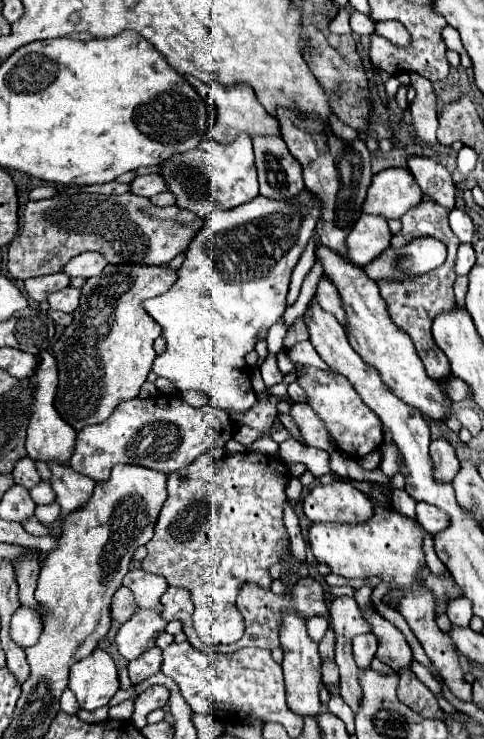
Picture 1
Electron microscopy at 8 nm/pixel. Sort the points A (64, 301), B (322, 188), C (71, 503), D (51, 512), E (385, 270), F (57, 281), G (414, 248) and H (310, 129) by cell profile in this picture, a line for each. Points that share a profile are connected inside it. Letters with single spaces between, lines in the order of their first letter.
A
B H
C
D
E G
F

